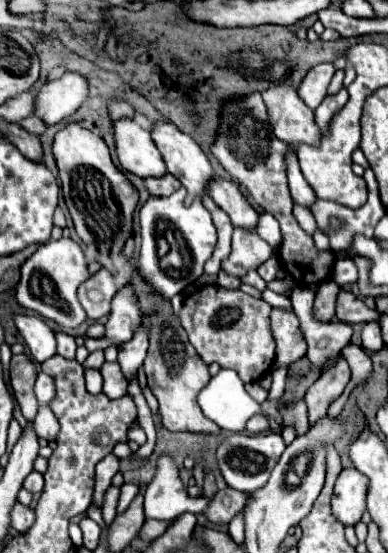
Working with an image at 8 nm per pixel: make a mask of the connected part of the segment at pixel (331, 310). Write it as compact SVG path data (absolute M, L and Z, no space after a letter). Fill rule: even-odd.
M324 280L318 288L316 300L314 300L314 316L322 322L332 320L332 316L336 314L336 298L338 298L340 286L332 280Z

